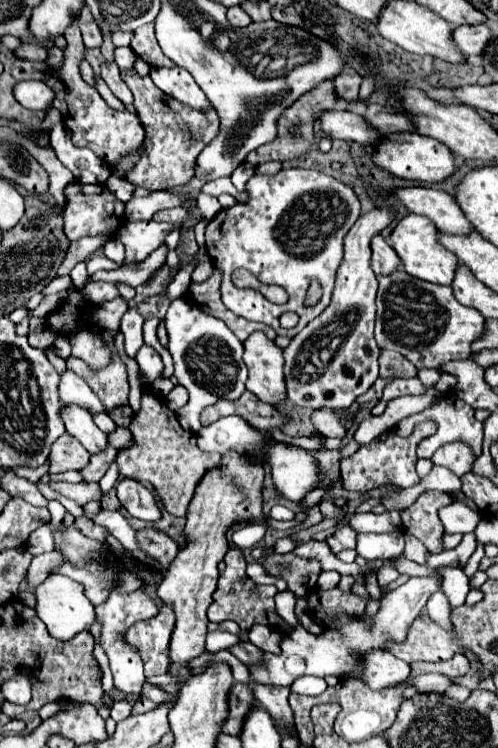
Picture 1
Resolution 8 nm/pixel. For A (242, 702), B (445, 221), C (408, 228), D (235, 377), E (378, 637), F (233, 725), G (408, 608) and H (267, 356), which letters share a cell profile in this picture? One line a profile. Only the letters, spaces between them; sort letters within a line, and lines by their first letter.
A F
B
C
D
E G
H

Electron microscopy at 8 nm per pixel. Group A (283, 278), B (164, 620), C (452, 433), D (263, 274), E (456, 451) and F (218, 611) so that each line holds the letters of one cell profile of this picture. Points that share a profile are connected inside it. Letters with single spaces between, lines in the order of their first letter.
A D
B
C
E
F

